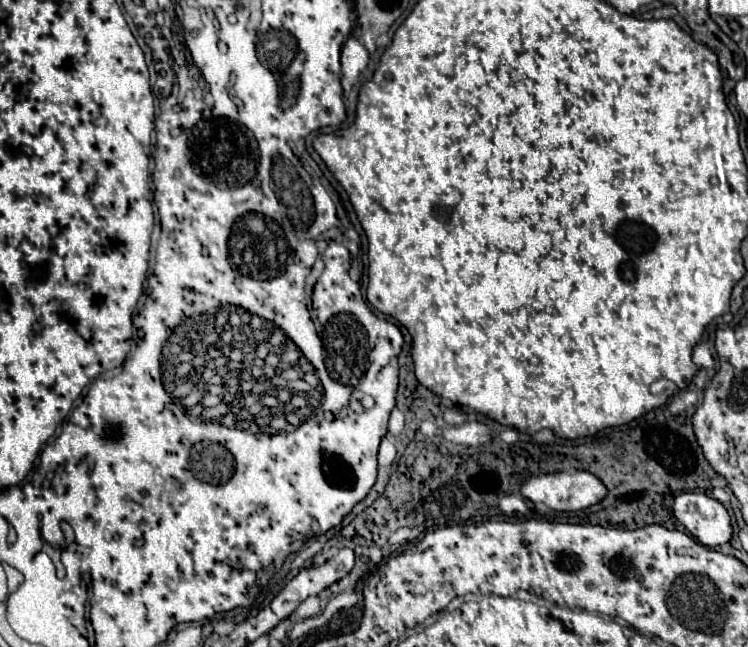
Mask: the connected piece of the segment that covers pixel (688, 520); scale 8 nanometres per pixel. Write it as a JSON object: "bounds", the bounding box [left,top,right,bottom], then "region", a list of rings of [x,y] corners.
{"bounds":[673,493,731,547],"region":[[[681,493],[675,497],[673,515],[703,545],[719,547],[731,539],[731,517],[727,509],[705,493]]]}

